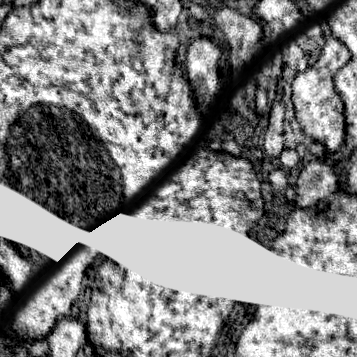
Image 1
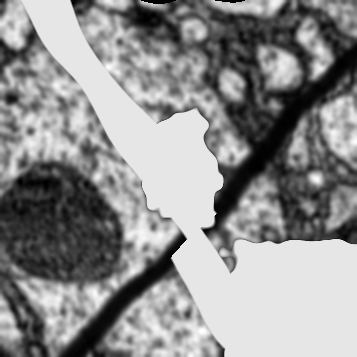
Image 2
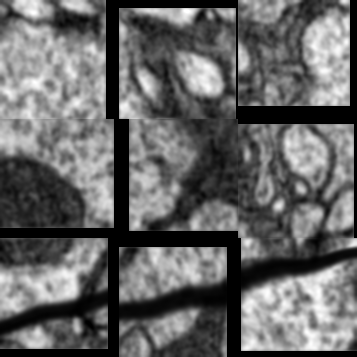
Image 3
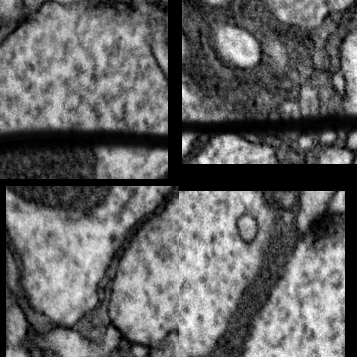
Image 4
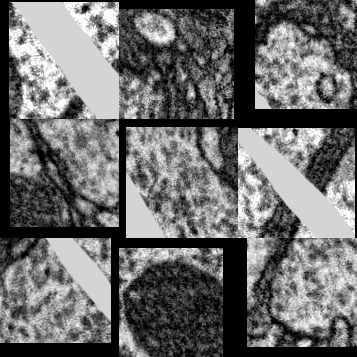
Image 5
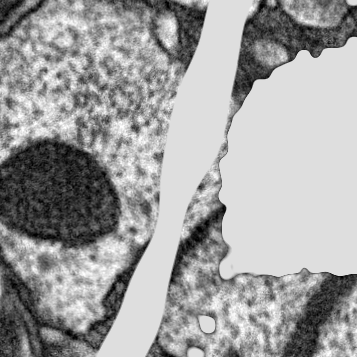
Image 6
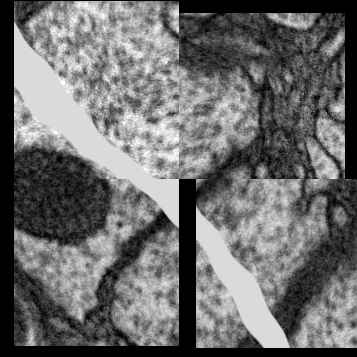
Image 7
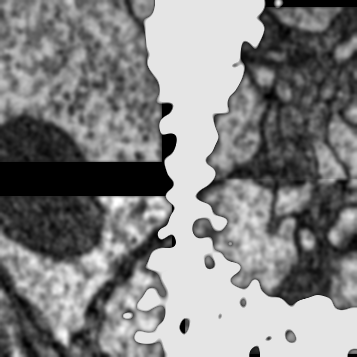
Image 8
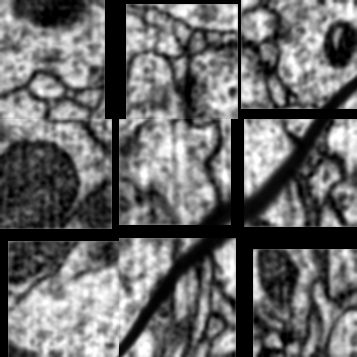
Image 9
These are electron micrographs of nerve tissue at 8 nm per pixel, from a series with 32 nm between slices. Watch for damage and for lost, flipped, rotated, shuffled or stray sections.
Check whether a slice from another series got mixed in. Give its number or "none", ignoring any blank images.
9

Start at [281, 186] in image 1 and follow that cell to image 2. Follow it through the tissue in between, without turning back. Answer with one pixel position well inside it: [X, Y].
[308, 205]

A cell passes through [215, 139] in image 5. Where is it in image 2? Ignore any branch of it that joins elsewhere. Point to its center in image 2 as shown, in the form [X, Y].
[233, 86]

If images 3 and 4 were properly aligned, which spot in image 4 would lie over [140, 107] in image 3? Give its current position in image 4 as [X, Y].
[158, 86]

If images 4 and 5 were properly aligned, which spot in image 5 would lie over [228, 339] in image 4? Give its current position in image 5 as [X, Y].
[275, 221]

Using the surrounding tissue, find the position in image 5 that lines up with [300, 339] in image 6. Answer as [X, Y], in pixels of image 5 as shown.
[284, 218]

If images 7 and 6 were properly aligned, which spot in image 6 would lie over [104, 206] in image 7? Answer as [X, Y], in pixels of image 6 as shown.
[115, 211]

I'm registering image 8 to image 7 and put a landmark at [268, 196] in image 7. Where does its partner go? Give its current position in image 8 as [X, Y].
[240, 216]

